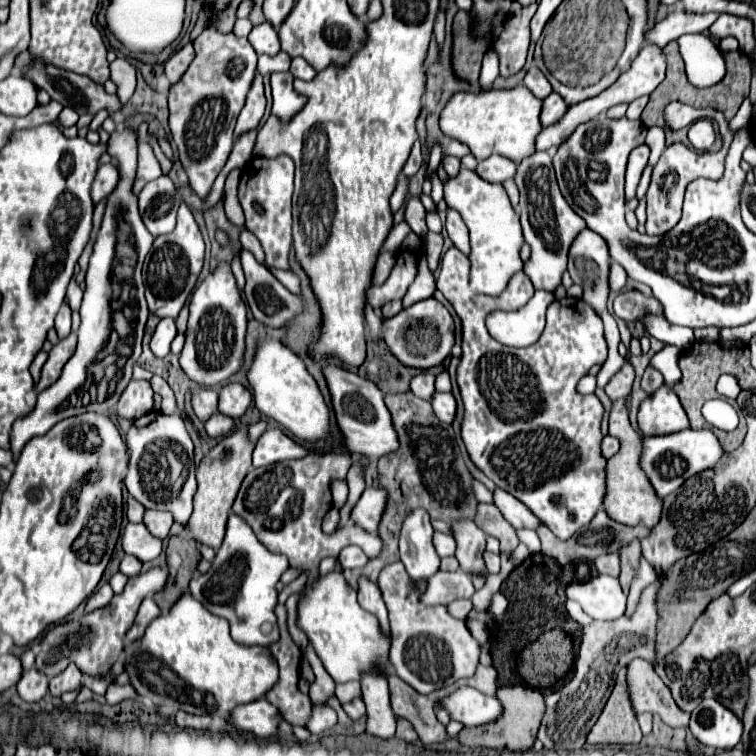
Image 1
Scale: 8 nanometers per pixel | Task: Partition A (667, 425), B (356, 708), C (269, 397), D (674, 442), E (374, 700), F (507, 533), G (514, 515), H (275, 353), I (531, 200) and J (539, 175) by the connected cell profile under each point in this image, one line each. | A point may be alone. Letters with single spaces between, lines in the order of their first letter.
A
B
C H
D
E
F
G
I J

